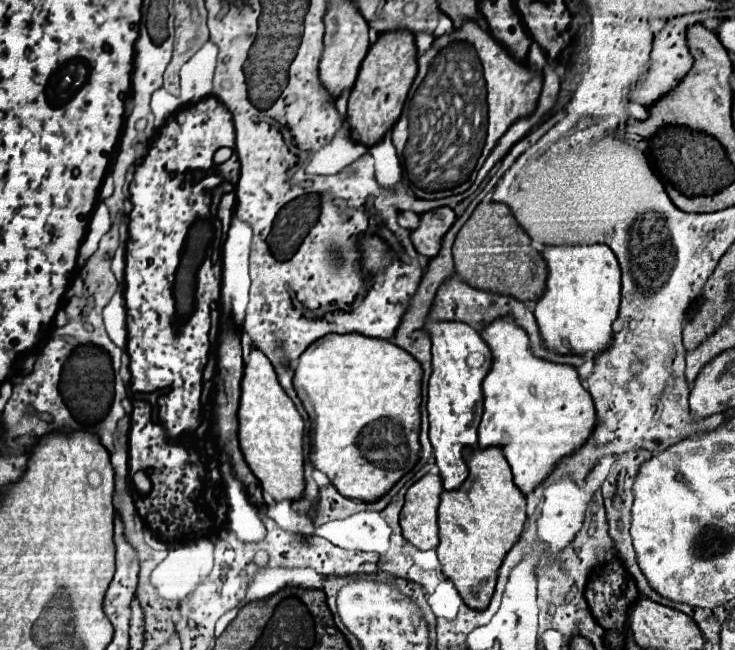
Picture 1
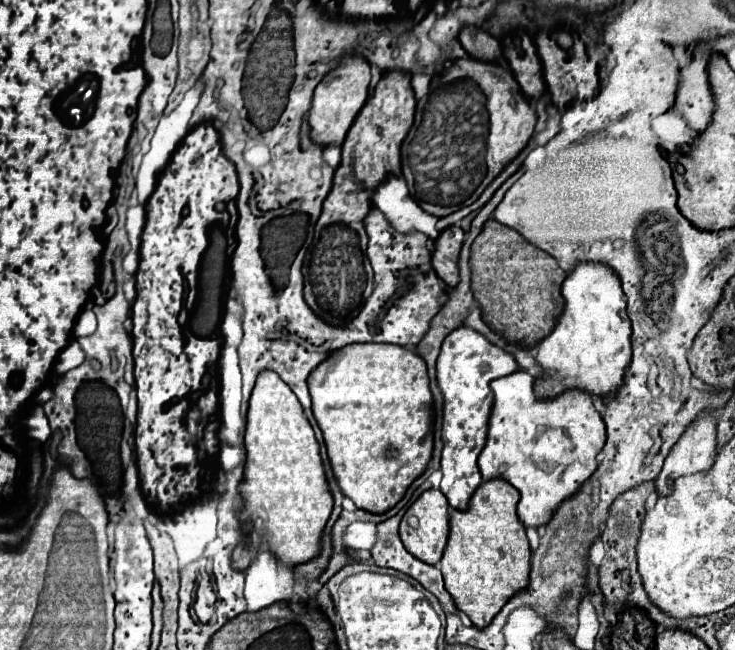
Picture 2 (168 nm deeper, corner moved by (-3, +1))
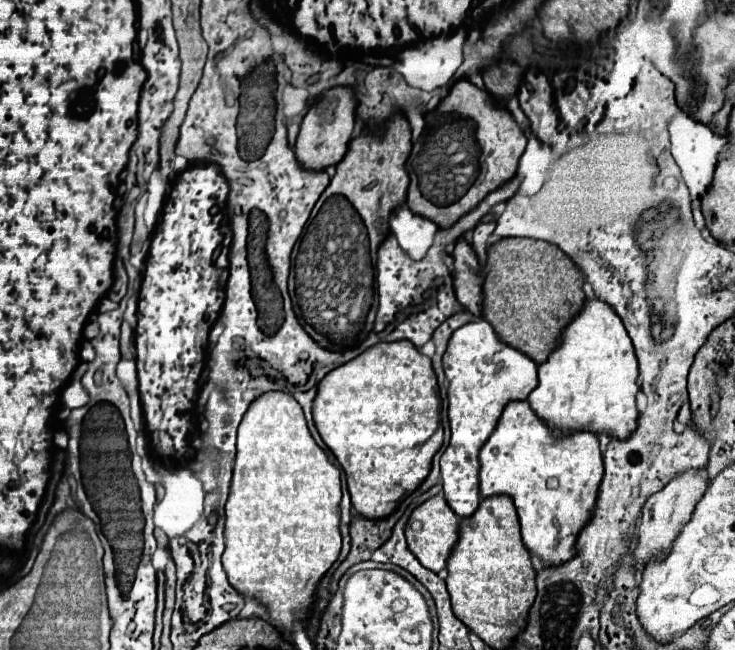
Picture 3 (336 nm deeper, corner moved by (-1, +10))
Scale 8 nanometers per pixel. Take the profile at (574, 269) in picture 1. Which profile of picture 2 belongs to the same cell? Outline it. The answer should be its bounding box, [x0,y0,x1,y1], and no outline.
[537,261,631,397]

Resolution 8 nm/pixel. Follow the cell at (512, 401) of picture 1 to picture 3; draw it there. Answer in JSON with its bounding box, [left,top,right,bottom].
[479,402,603,568]

